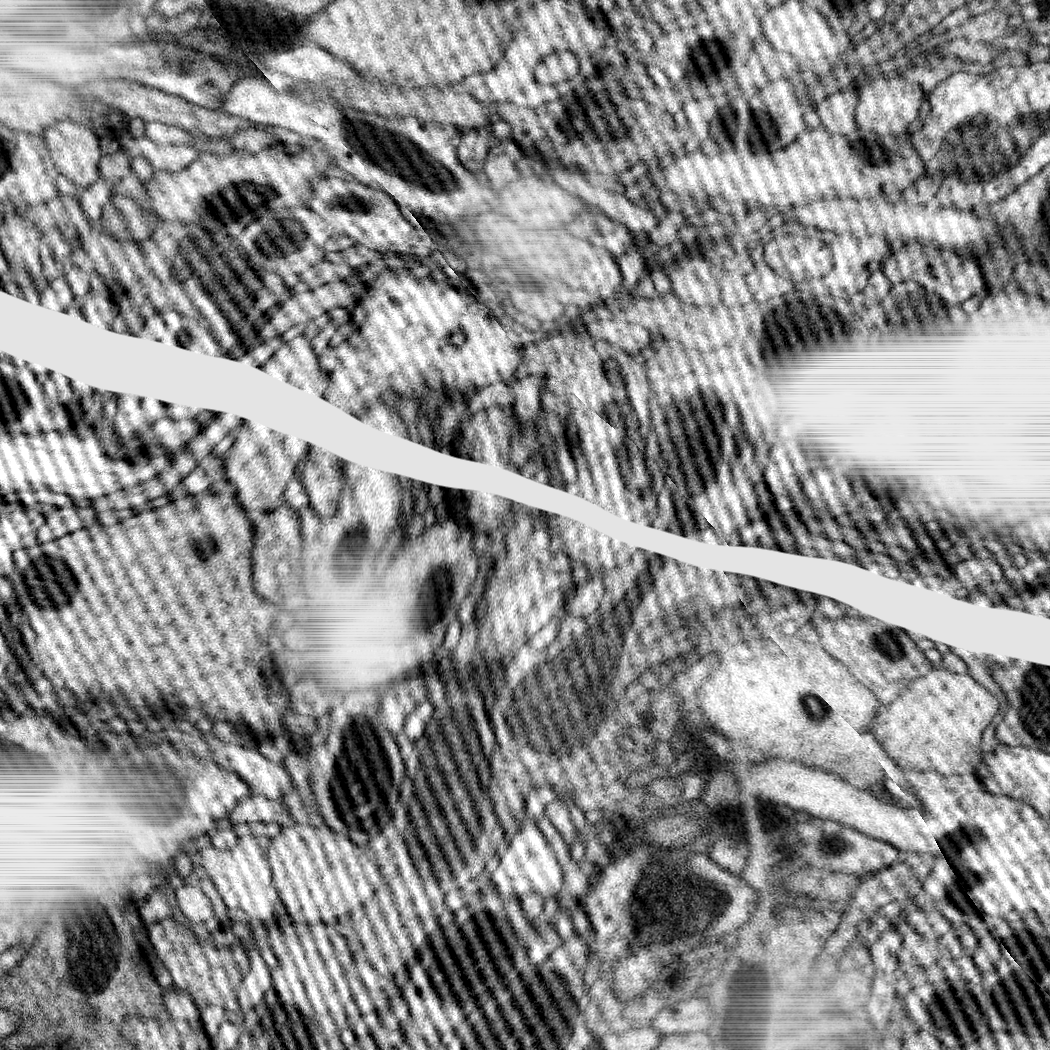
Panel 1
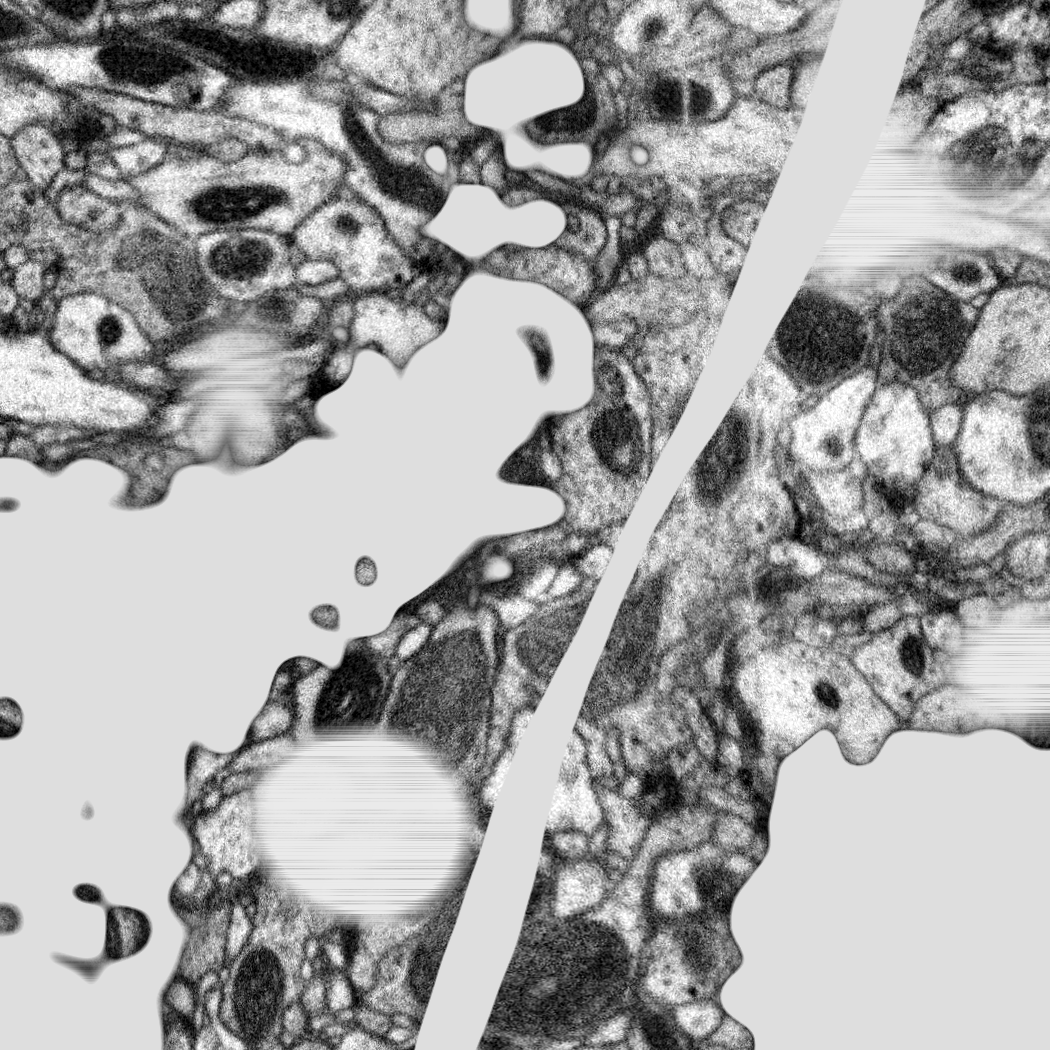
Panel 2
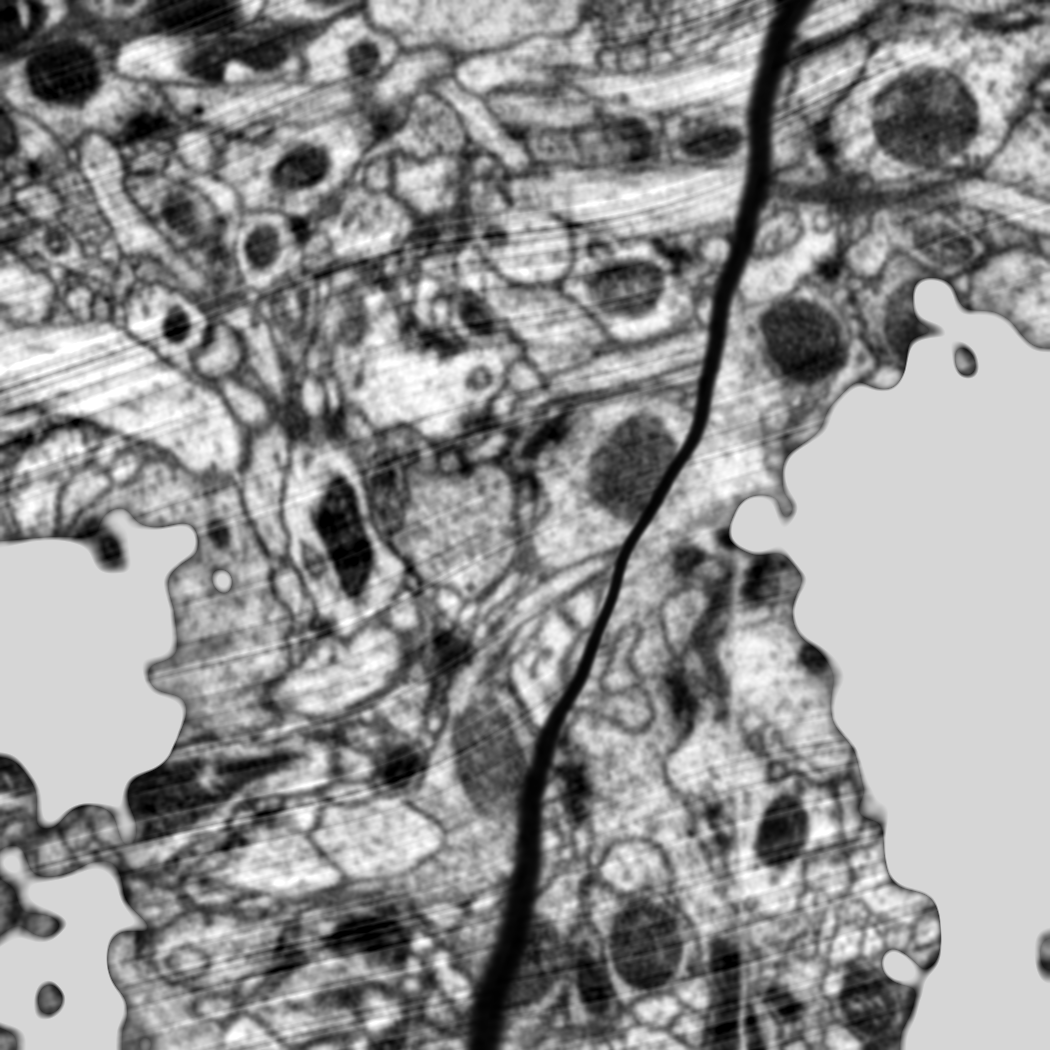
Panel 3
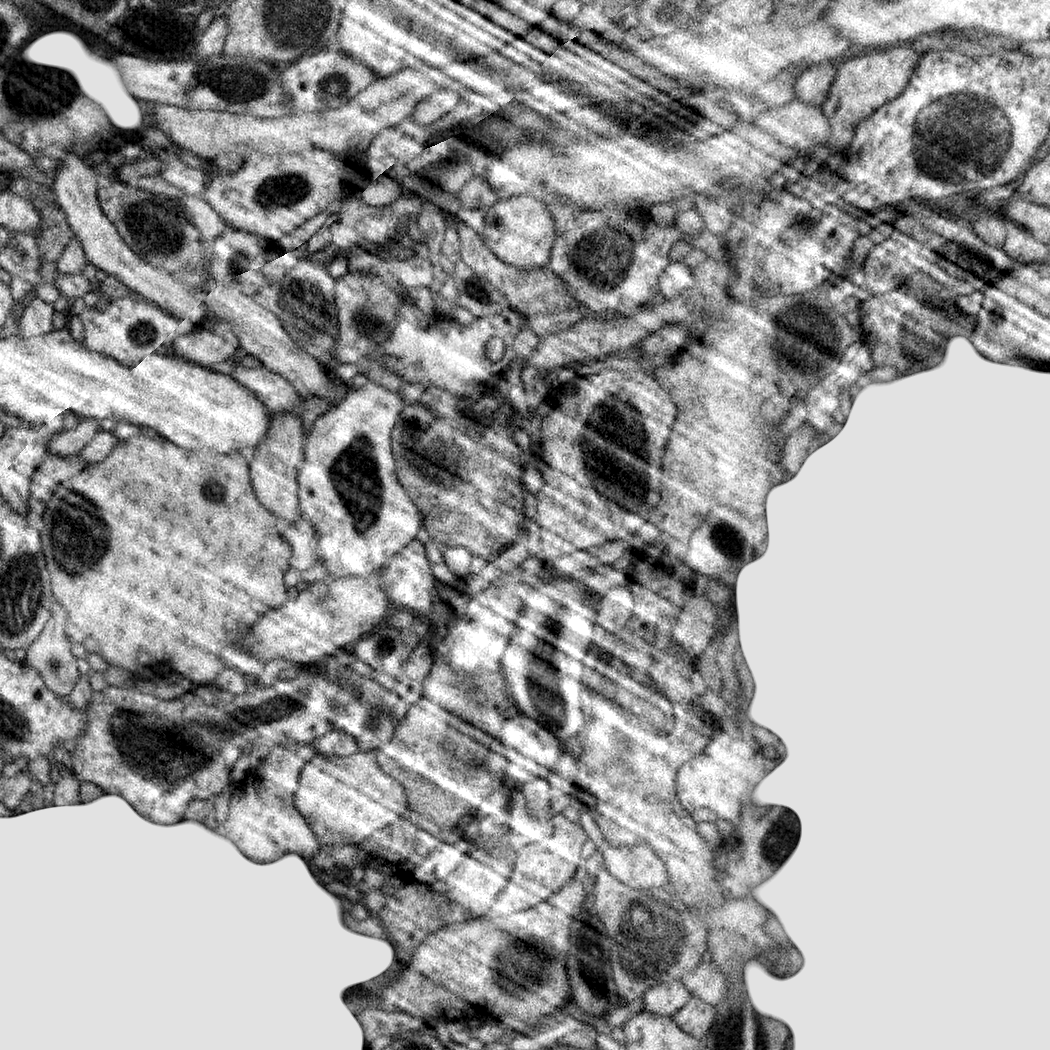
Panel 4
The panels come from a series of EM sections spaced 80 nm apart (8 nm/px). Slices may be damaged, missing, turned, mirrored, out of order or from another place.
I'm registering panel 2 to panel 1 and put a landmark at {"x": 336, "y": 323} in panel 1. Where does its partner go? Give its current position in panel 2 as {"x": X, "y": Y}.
{"x": 301, "y": 369}

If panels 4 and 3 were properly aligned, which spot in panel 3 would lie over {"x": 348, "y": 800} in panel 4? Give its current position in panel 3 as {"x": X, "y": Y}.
{"x": 379, "y": 836}

